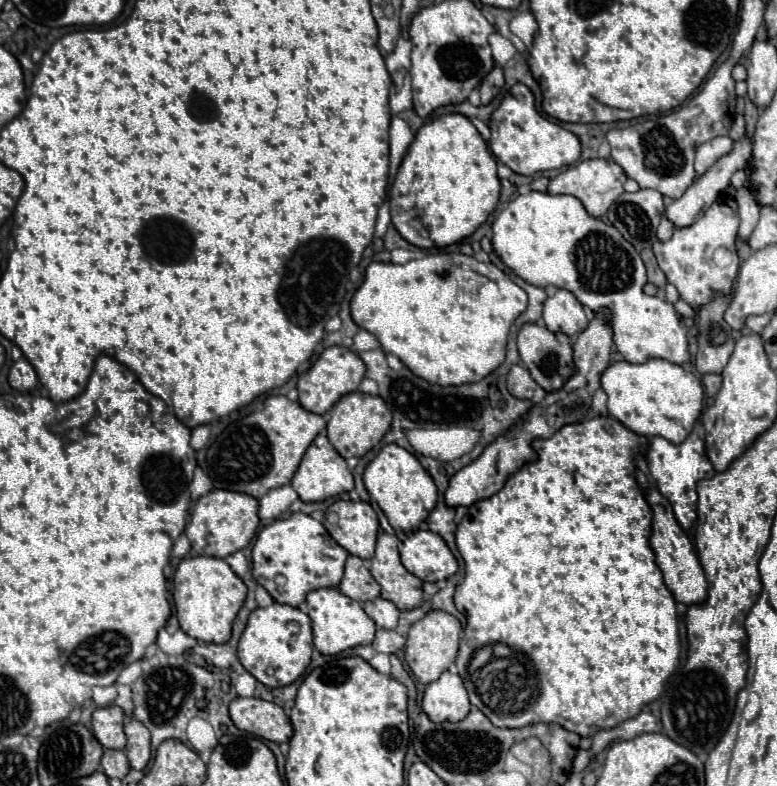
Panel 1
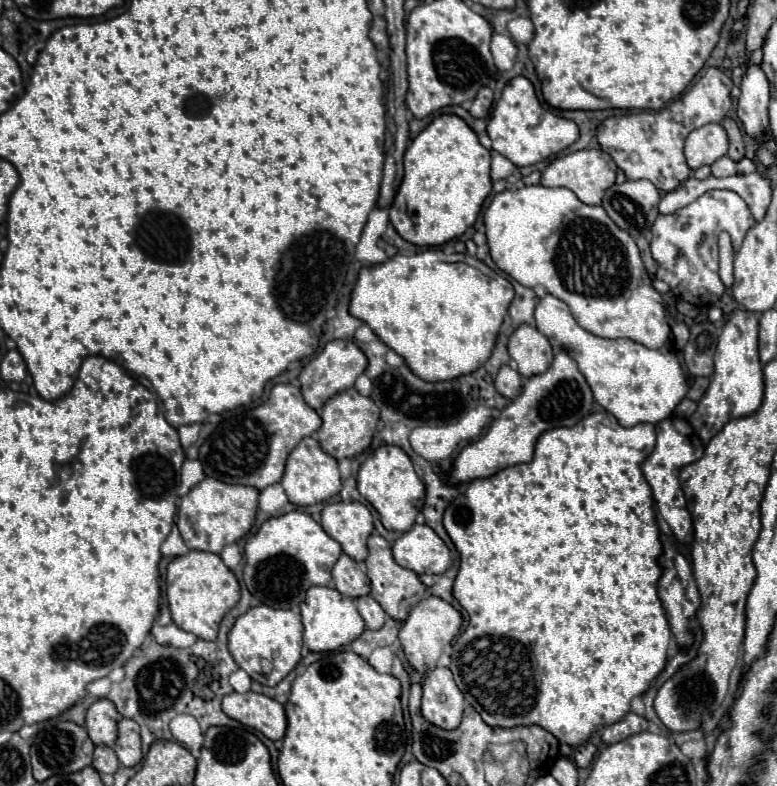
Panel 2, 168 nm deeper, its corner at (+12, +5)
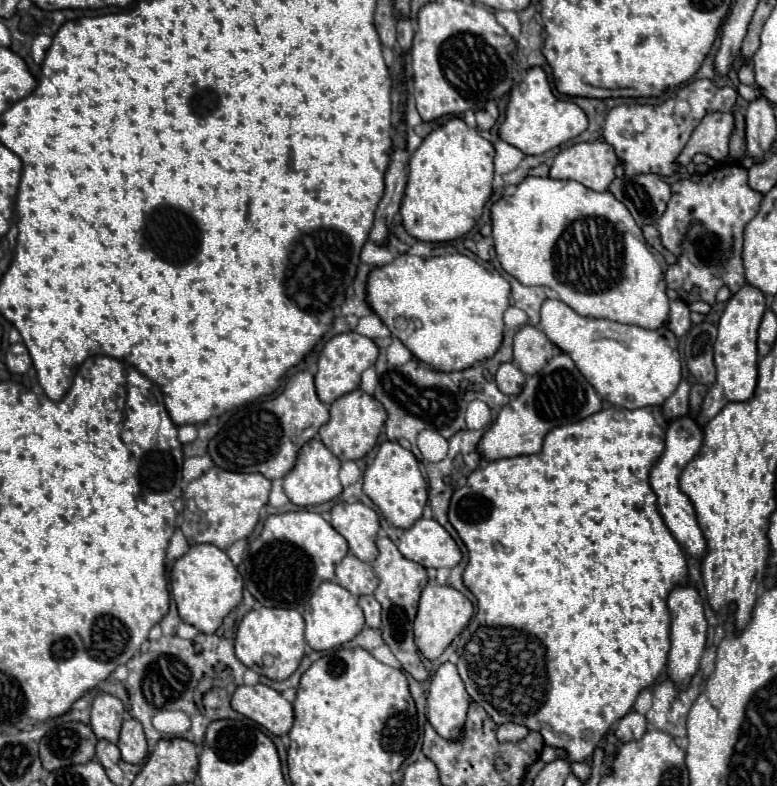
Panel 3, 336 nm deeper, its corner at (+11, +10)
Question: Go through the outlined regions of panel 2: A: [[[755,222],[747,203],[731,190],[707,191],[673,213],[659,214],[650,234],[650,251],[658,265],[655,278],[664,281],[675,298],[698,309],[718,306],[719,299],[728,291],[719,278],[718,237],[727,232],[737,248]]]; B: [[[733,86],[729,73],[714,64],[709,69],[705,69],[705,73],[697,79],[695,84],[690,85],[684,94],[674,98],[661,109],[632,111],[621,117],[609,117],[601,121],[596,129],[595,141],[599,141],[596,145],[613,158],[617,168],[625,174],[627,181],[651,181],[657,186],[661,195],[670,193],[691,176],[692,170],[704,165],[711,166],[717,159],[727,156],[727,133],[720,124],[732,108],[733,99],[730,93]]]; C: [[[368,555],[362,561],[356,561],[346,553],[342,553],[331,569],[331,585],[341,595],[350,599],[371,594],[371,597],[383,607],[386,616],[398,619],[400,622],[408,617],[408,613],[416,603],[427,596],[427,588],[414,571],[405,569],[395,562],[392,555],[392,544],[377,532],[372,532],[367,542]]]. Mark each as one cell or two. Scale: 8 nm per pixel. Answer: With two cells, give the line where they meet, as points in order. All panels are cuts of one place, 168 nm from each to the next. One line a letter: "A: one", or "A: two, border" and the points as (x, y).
A: one
B: two, border (719, 124), (716, 122), (702, 124), (693, 129), (684, 139), (683, 156), (691, 170)
C: two, border (364, 562), (363, 567), (369, 579), (370, 593)

